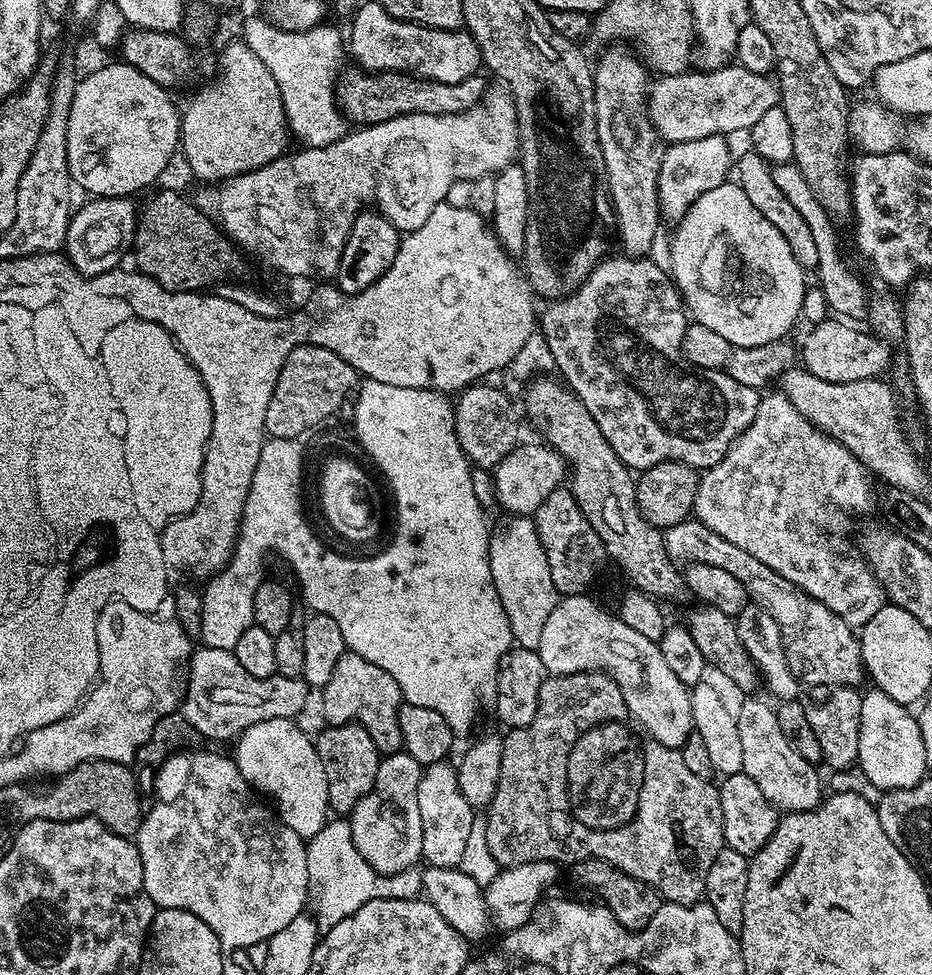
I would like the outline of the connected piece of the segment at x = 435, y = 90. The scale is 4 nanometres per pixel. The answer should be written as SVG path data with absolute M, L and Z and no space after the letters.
M355 70L356 72L345 71L339 77L335 87L335 94L338 97L339 107L342 109L343 115L349 121L353 120L353 125L367 126L377 124L378 122L386 122L395 116L405 116L406 114L414 114L421 112L422 114L438 114L445 116L446 114L458 114L465 112L466 109L480 103L484 99L488 86L486 86L483 75L477 74L466 78L462 82L454 82L453 84L443 84L442 82L434 82L433 80L421 80L411 74L403 72L378 72L371 73L367 70Z

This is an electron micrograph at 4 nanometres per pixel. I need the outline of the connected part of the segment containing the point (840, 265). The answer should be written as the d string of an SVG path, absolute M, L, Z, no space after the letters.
M793 162L773 165L772 178L774 185L782 190L787 201L806 218L806 225L810 226L810 234L814 237L814 243L818 250L818 266L814 270L815 275L820 275L820 288L824 291L824 300L828 303L829 313L843 318L848 322L867 321L867 308L869 293L864 293L864 286L859 278L852 276L840 254L840 244L836 241L837 225L833 224L826 210L819 205L814 196L814 190L808 184L808 178L804 175L802 168Z

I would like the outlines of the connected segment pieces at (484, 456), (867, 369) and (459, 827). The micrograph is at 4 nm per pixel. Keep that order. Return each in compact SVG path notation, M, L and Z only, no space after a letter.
M477 382L461 391L458 399L454 404L456 414L456 437L460 443L460 449L464 451L468 457L469 465L476 465L485 470L495 469L498 462L502 462L502 458L506 458L506 454L510 454L510 450L514 450L520 436L520 420L516 417L516 408L512 405L512 400L500 388L488 384L492 382Z
M828 318L832 320L824 320L821 324L816 324L808 332L808 337L804 340L804 352L802 348L802 364L805 369L812 375L822 378L826 382L834 382L842 384L848 382L858 382L859 380L871 380L881 375L880 371L887 369L890 364L888 360L889 345L883 340L879 340L873 336L872 332L863 330L859 332L859 327L853 326L851 323L845 322L840 318Z
M448 762L427 765L418 782L418 814L422 814L423 859L434 867L455 868L459 865L469 839L474 809L462 794L456 768Z

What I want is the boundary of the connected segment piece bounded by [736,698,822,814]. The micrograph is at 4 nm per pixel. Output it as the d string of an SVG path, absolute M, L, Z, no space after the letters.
M748 698L736 712L738 735L742 741L742 766L744 773L766 794L766 798L781 813L805 812L817 808L822 799L820 793L820 776L817 765L806 762L794 746L782 734L782 726L778 726L776 708L768 705L764 700Z

